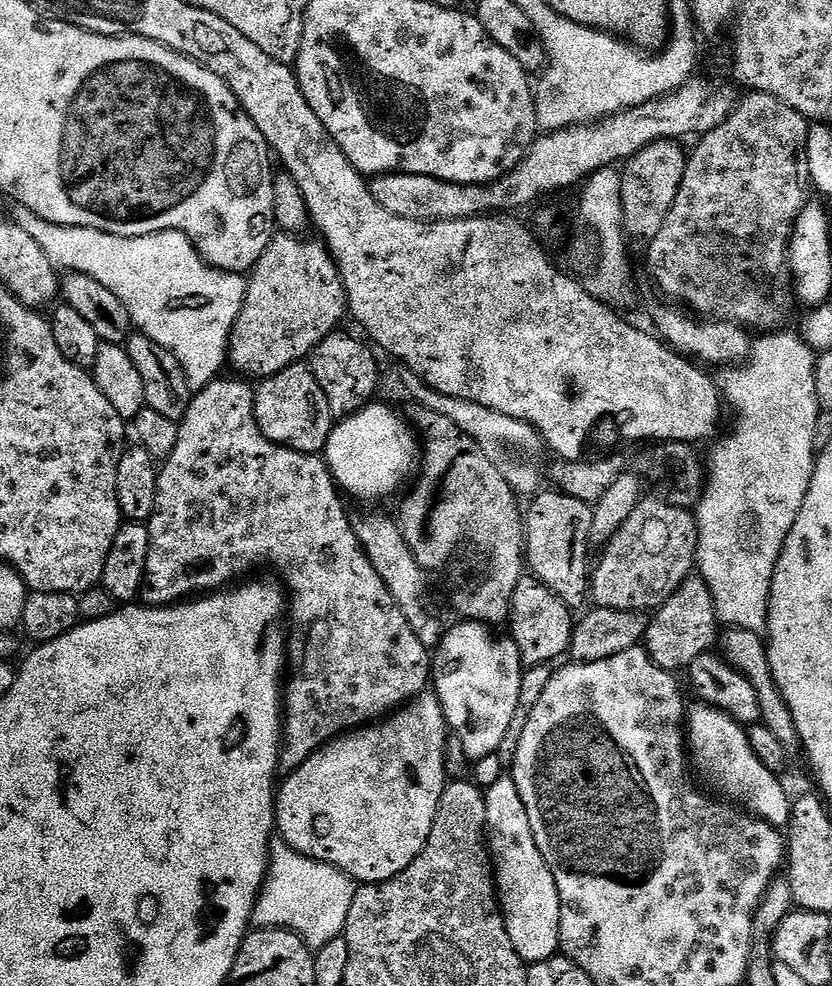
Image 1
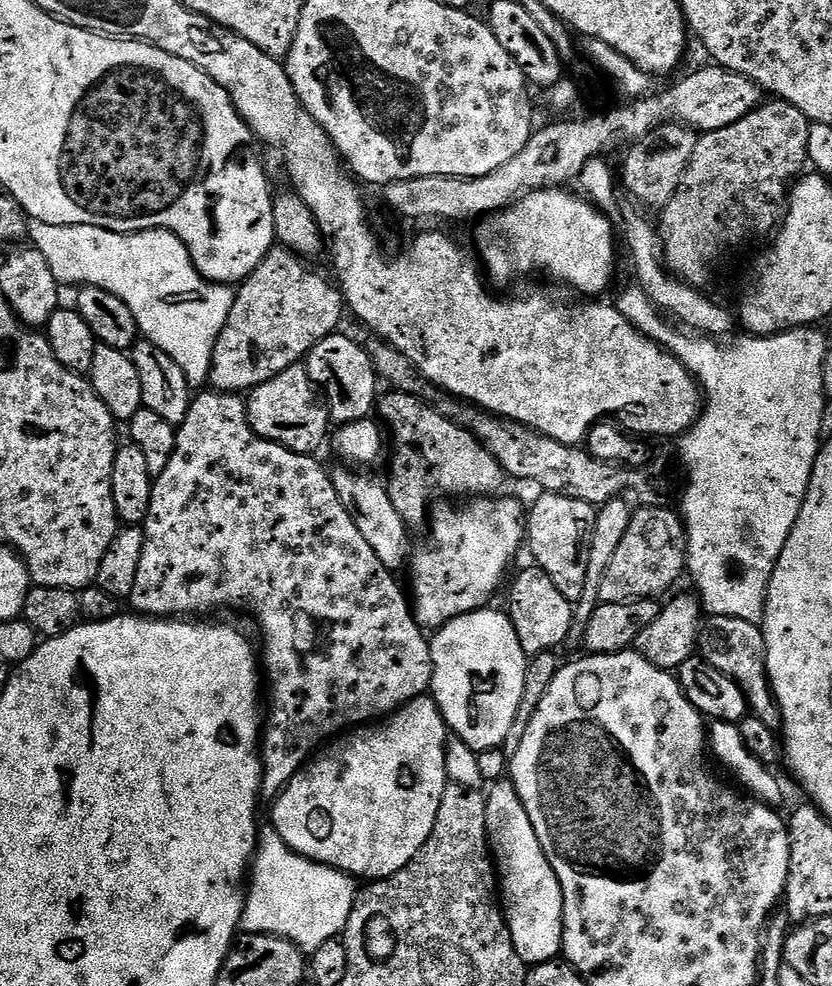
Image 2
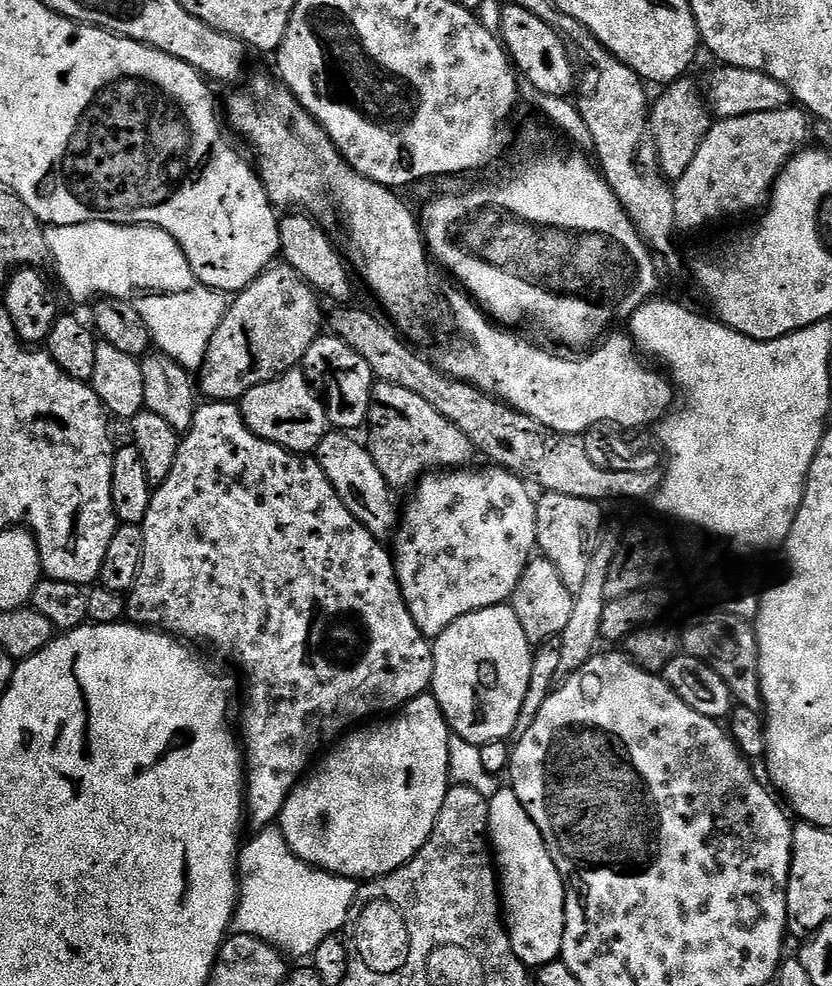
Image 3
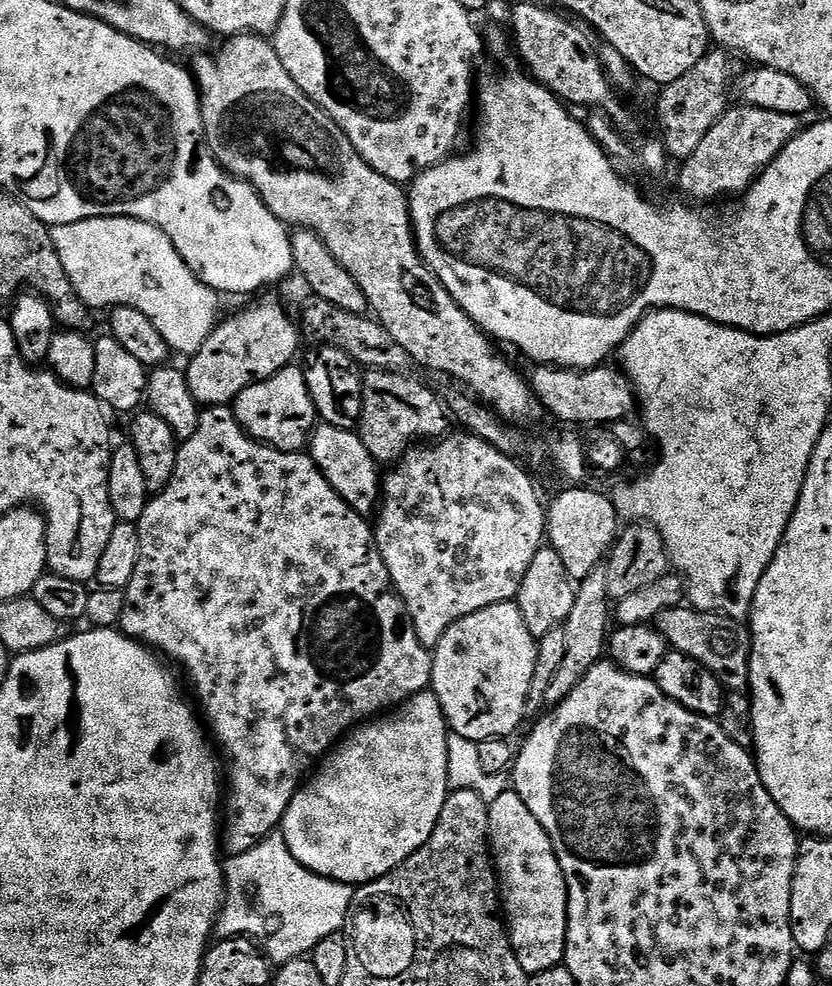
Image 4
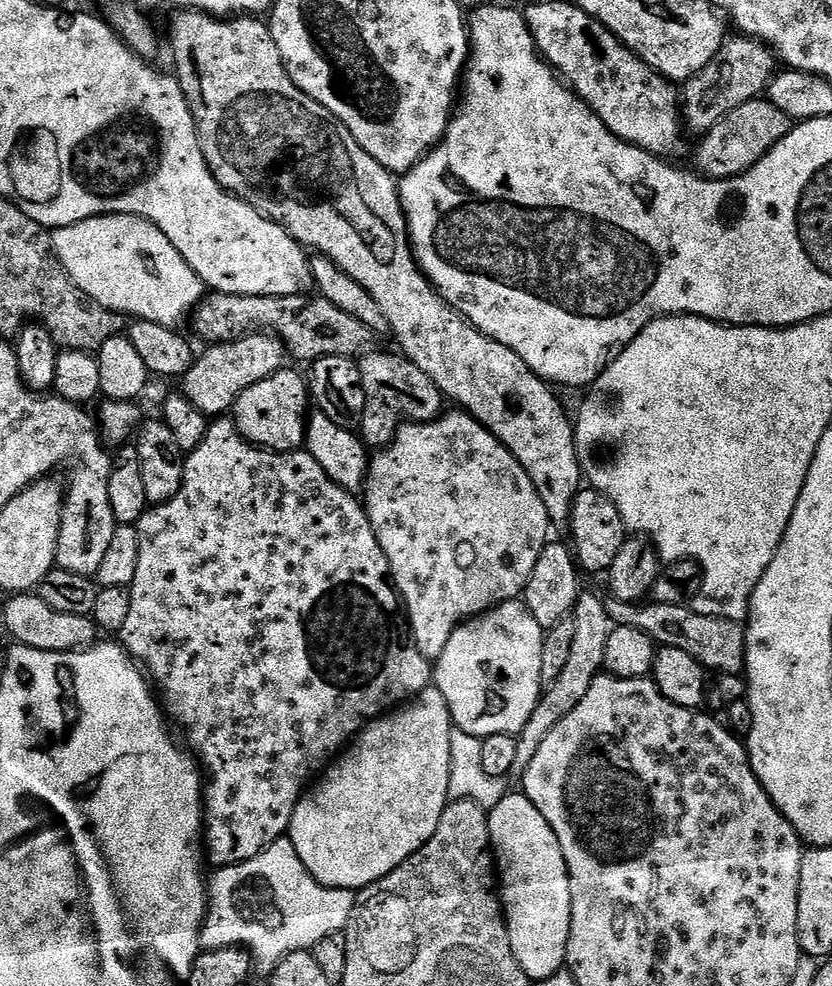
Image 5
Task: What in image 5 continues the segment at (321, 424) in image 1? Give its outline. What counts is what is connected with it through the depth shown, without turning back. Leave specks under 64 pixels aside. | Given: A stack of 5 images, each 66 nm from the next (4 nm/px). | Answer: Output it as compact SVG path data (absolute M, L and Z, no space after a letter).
M277 374L271 380L263 380L250 390L242 390L236 400L234 419L236 428L244 438L261 448L273 452L294 452L306 440L306 412L304 407L310 404L310 388L307 383L291 388L284 384L283 375Z

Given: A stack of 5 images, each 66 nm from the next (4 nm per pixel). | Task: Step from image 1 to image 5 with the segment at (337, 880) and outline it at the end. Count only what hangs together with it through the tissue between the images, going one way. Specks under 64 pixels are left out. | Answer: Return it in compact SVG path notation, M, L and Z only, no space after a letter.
M290 839L276 840L254 858L241 864L215 869L206 884L208 910L204 927L200 930L200 947L246 948L265 970L277 968L292 952L315 949L322 938L335 932L344 932L353 919L357 893L350 888L323 888L306 870L294 842Z

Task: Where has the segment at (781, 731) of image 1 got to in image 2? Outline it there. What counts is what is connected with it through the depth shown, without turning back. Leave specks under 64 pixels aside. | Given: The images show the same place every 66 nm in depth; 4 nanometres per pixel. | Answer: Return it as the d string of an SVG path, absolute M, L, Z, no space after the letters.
M708 616L700 625L696 646L698 655L706 662L710 662L714 670L722 670L726 678L734 678L734 682L738 682L738 686L744 691L744 697L748 700L749 713L753 717L756 715L757 722L762 727L779 733L783 729L784 719L768 677L763 627L760 624L742 622L742 618Z

